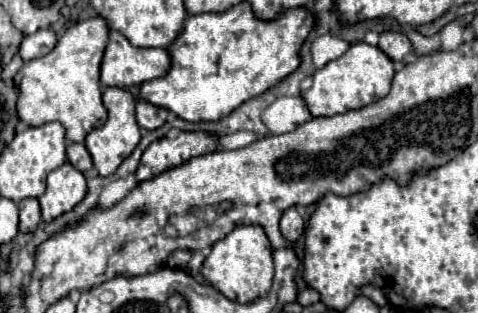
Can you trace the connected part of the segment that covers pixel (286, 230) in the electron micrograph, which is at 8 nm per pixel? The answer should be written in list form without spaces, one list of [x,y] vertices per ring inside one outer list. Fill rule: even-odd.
[[[297,208],[285,210],[285,214],[281,216],[281,234],[289,242],[297,242],[303,236],[303,232],[305,232],[305,220],[297,212]]]

